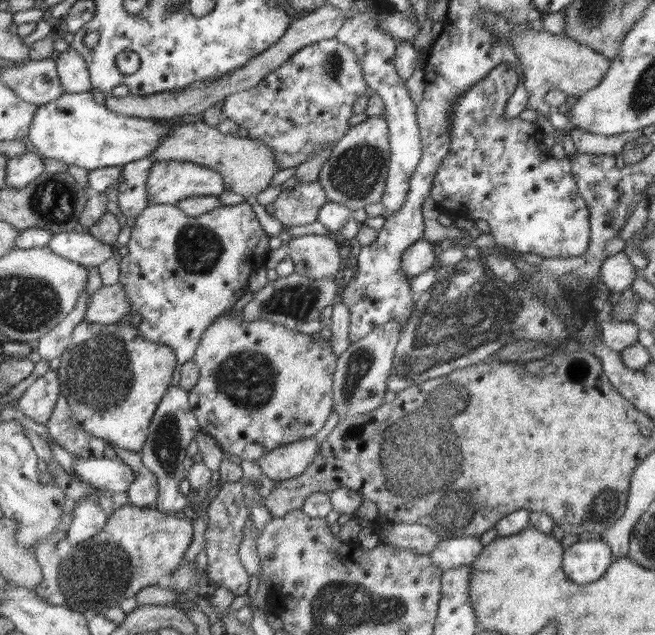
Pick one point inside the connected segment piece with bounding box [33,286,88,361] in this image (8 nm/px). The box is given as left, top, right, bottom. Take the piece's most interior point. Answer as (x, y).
(51, 345)

